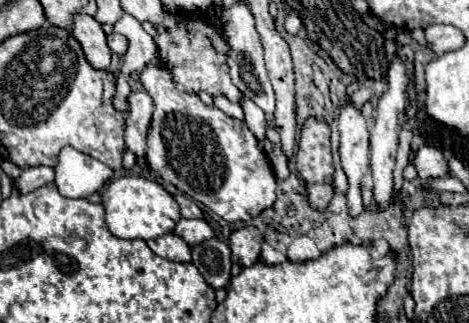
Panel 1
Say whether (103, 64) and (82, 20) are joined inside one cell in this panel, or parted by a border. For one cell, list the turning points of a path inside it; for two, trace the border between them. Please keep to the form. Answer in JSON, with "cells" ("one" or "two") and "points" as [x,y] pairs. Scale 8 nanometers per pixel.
{"cells":"one","points":[[97,41]]}

